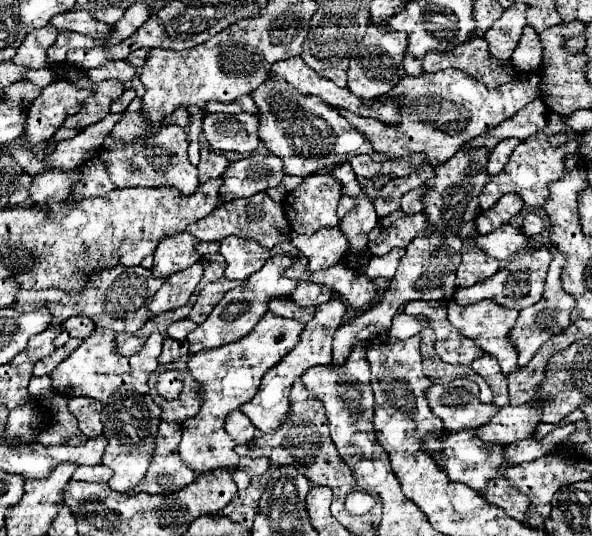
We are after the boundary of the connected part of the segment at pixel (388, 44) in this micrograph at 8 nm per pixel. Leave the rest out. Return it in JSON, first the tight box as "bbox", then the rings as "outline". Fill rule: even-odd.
{"bbox":[348,25,406,97],"outline":[[[370,25],[366,29],[364,39],[358,43],[358,49],[350,57],[350,67],[348,67],[348,89],[360,97],[380,97],[392,91],[398,81],[406,75],[402,61],[404,61],[404,45],[406,45],[406,35],[404,31],[394,31],[394,29],[378,29]]]}

